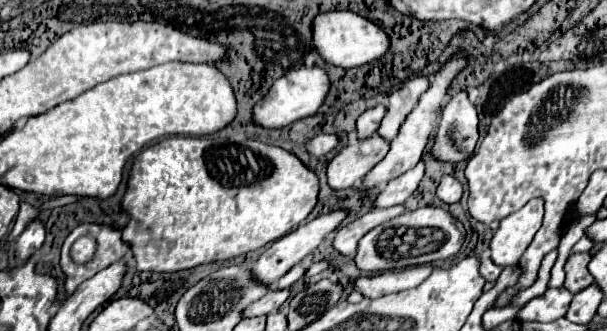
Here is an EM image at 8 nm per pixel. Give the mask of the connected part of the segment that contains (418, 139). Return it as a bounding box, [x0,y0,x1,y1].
[359,54,465,192]

